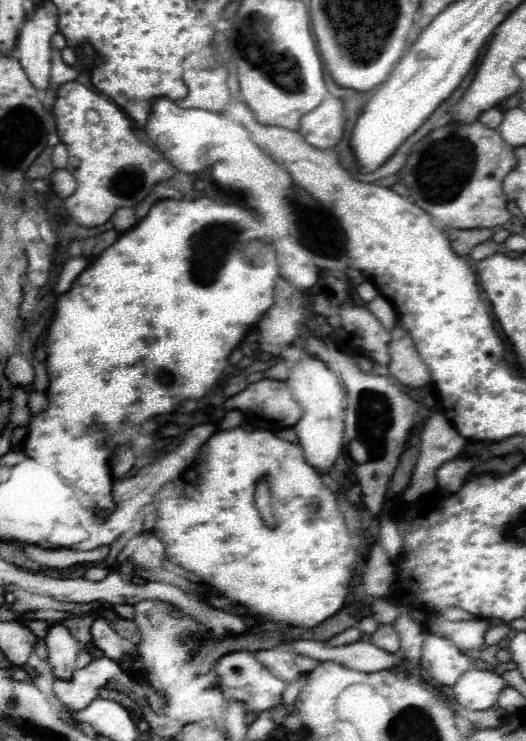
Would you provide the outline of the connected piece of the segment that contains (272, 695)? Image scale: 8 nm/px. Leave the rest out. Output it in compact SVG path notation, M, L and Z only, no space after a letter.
M230 652L224 654L218 662L215 663L212 670L214 671L216 682L224 692L226 700L238 700L242 704L246 704L248 712L264 712L268 708L276 708L278 704L282 704L282 694L286 684L276 678L270 670L266 670L254 656L254 652Z

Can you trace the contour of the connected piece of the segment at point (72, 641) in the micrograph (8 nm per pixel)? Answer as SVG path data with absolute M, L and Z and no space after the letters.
M62 622L50 624L46 634L46 648L54 676L62 680L72 678L72 672L76 670L76 656L80 652L80 644Z

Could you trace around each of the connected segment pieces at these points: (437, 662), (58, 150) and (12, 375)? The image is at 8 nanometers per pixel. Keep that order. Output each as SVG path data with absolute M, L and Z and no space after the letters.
M430 634L422 646L422 668L436 684L454 686L460 674L472 668L472 660L448 638Z
M60 142L52 152L52 164L54 164L54 168L66 168L66 162L68 162L66 146Z
M22 354L10 356L8 366L6 366L6 376L12 382L12 386L24 388L24 390L32 390L34 370L32 370L32 364Z

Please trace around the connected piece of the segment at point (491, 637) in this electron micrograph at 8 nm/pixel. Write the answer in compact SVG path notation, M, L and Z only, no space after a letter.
M492 626L492 628L488 628L488 632L486 632L486 636L484 636L484 642L486 642L488 646L490 646L490 644L498 644L508 632L510 632L508 626Z

